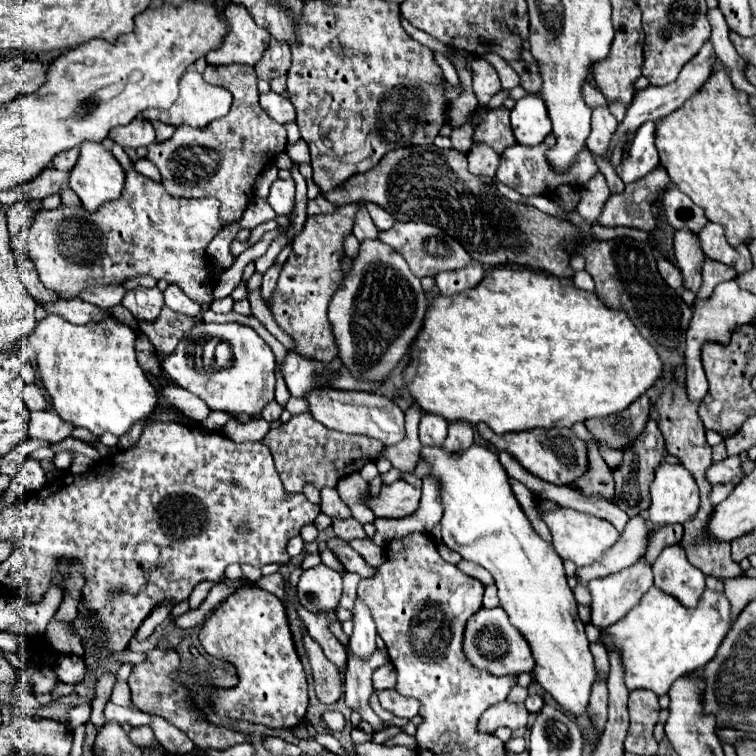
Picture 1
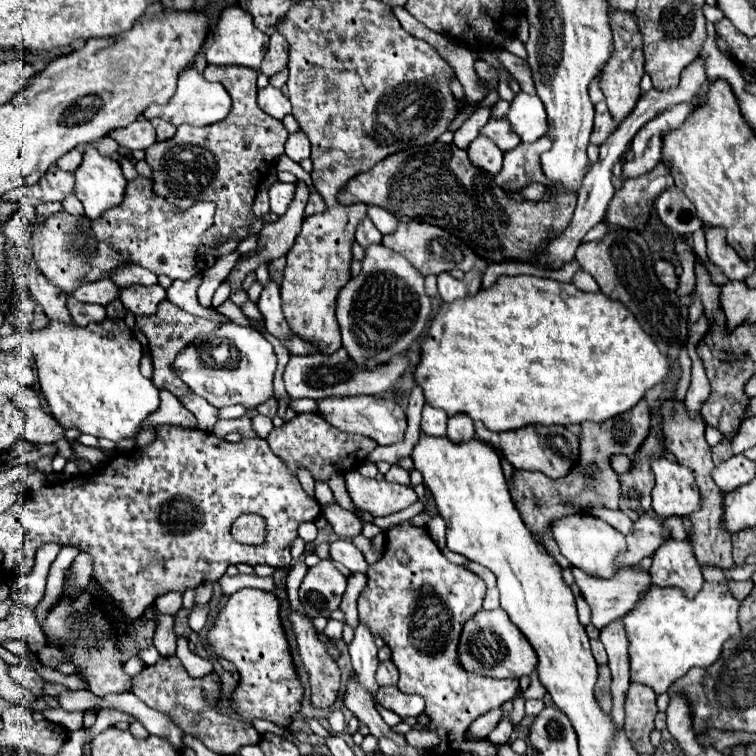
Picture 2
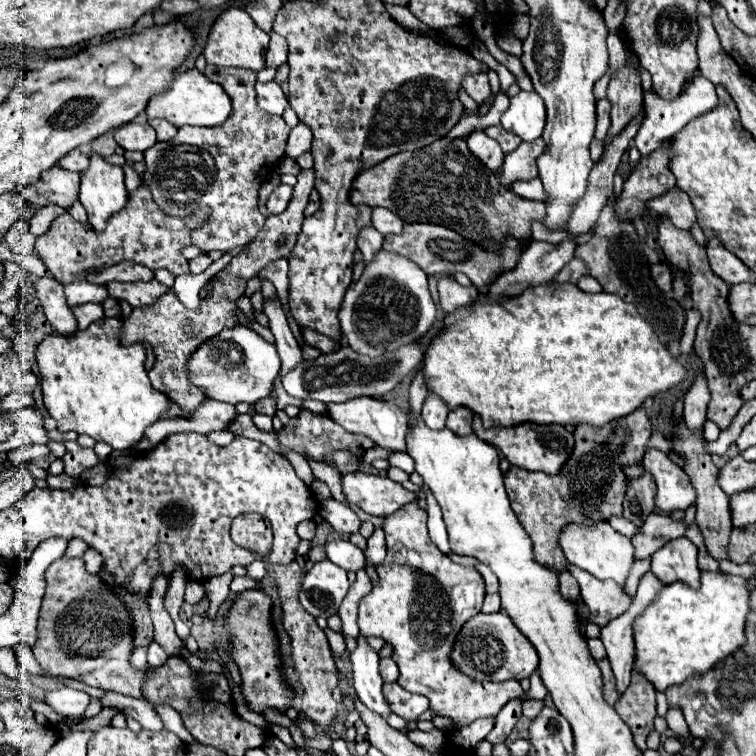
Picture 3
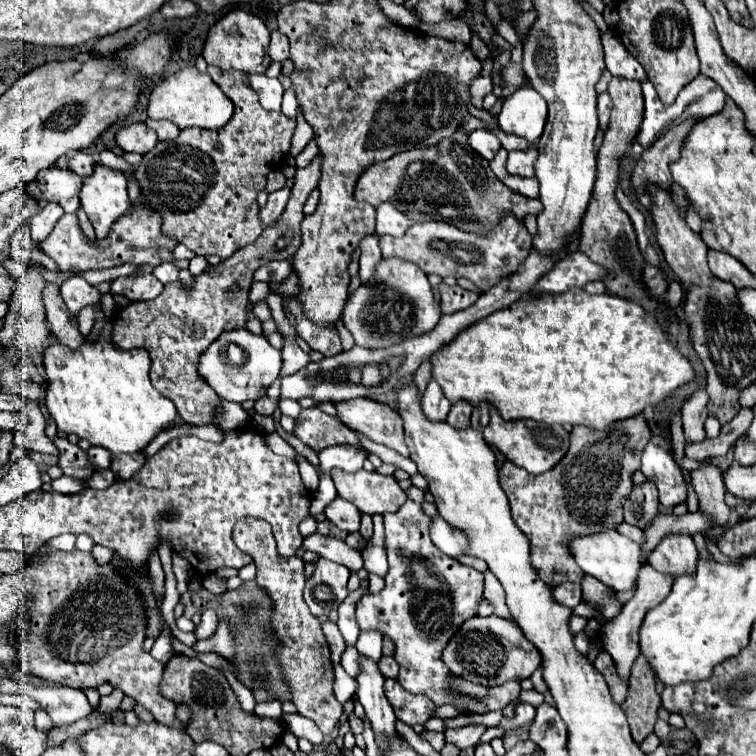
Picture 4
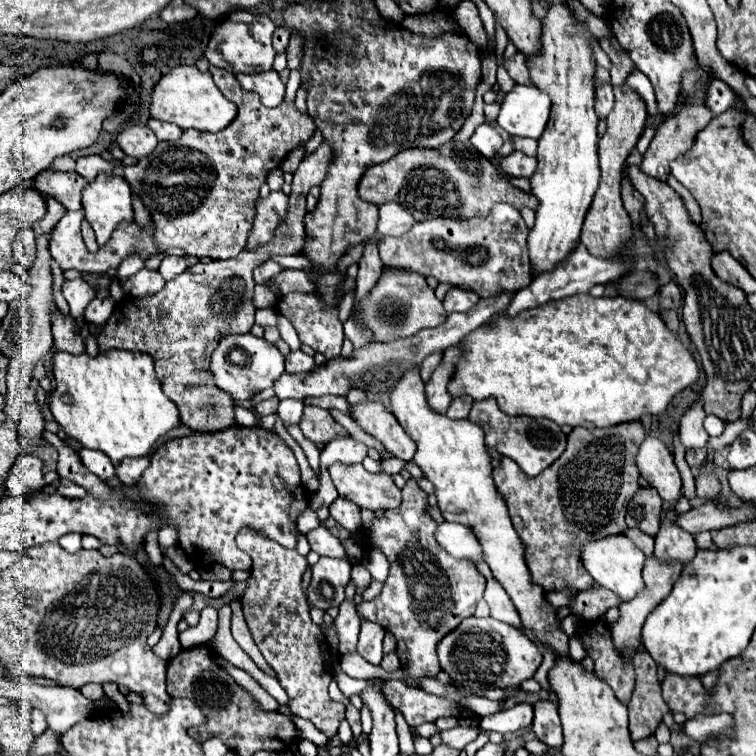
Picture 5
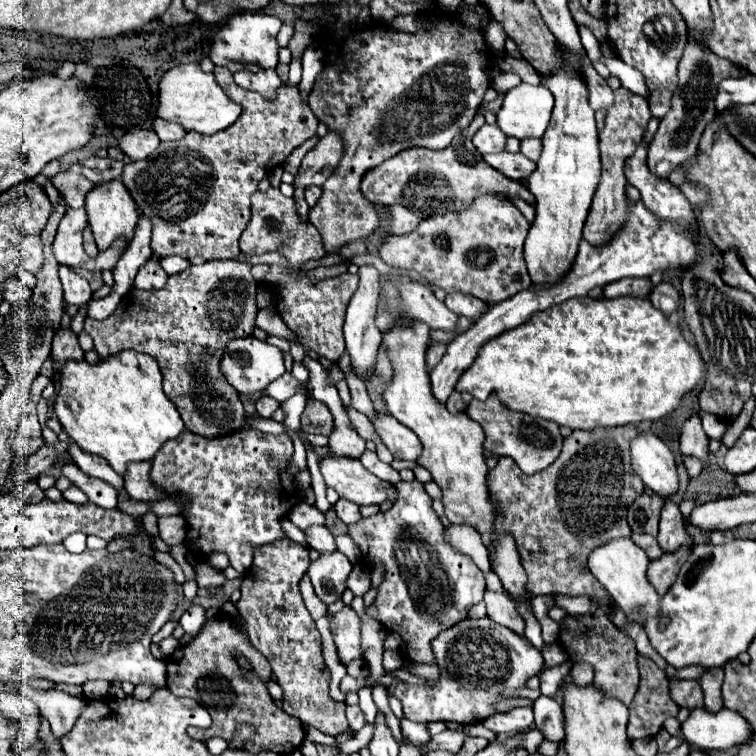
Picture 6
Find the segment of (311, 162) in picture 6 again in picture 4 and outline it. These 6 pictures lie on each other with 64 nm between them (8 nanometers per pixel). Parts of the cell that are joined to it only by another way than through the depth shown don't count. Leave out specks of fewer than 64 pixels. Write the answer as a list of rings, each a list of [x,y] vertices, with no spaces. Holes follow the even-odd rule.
[[[316,156],[314,162],[306,168],[296,170],[296,184],[292,186],[292,194],[288,200],[286,210],[282,216],[268,226],[256,242],[240,248],[230,258],[220,262],[216,268],[206,268],[202,274],[194,276],[192,296],[188,296],[180,282],[172,282],[164,286],[164,292],[148,302],[132,302],[130,306],[122,308],[114,316],[114,342],[124,348],[146,348],[152,358],[150,380],[158,392],[170,398],[180,414],[180,418],[194,426],[212,424],[214,408],[218,406],[220,398],[208,384],[196,376],[196,360],[216,336],[224,330],[244,328],[246,312],[250,308],[248,292],[252,284],[254,272],[272,260],[288,260],[294,256],[296,248],[300,246],[300,222],[304,218],[302,208],[306,204],[308,194],[320,182],[320,158]]]

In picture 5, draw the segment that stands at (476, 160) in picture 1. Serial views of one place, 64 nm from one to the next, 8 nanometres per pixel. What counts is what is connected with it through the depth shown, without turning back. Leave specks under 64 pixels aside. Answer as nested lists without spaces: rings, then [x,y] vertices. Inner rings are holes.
[[[488,124],[478,126],[478,128],[474,130],[470,142],[472,142],[472,144],[478,148],[478,152],[484,154],[486,158],[492,158],[492,156],[502,148],[502,144],[504,144],[502,136],[500,136],[492,126],[488,126]]]

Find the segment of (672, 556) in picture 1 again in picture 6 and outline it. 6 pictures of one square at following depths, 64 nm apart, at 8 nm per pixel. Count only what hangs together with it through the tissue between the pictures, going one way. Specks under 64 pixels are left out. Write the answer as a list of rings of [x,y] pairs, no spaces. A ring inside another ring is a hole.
[[[666,500],[662,508],[662,518],[660,518],[660,532],[656,536],[662,552],[676,552],[688,544],[688,532],[684,530],[684,520],[678,510],[678,504],[672,500]]]

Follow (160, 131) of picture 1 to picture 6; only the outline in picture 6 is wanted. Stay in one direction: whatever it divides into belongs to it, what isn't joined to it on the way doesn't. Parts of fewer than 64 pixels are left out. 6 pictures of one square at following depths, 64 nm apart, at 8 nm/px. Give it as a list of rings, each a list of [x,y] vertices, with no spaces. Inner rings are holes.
[[[154,118],[152,130],[158,134],[160,140],[180,140],[180,138],[184,138],[184,134],[186,134],[186,130],[184,130],[180,124],[166,122],[166,120],[162,120],[162,118]]]

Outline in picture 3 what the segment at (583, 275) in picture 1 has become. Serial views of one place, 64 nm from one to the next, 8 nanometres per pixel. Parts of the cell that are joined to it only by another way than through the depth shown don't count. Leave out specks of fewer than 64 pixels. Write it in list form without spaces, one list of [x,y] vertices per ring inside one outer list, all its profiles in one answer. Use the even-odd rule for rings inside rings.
[[[587,275],[579,279],[577,286],[584,292],[602,292],[602,286],[592,276]]]

